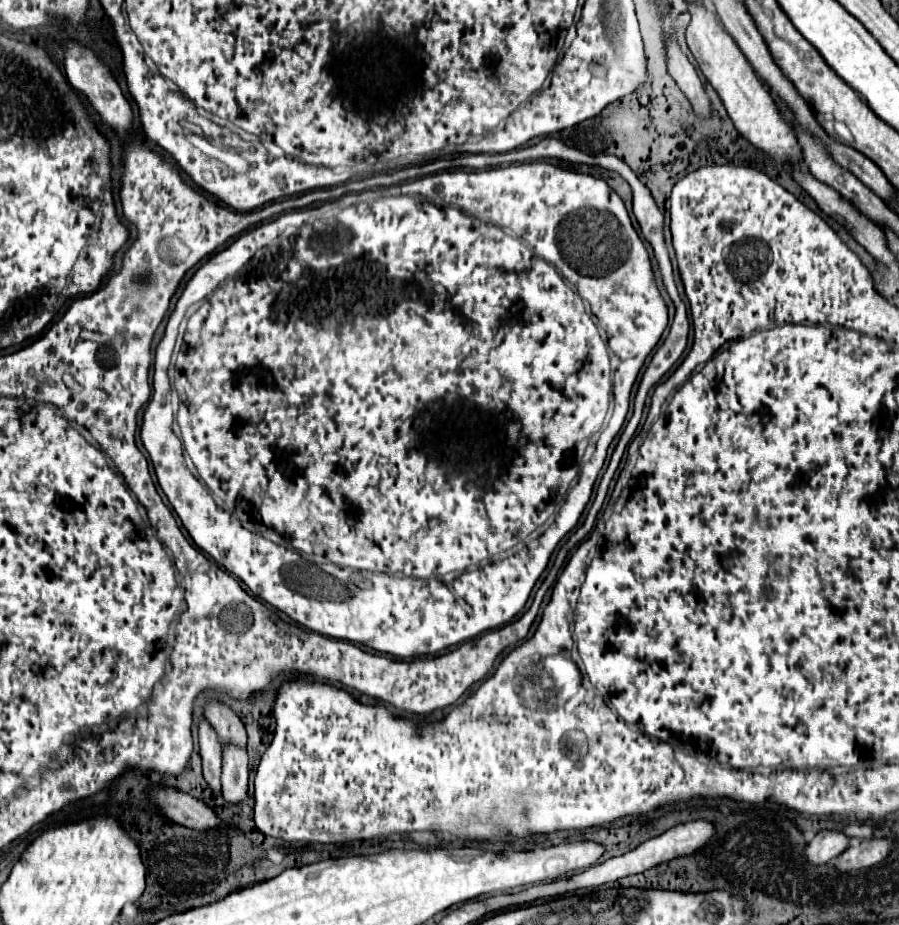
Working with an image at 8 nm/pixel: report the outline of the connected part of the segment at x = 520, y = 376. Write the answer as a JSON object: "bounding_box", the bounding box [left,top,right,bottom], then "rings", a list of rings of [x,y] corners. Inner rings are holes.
{"bounding_box":[141,160,675,660],"rings":[[[540,160],[531,163],[517,162],[509,165],[492,167],[490,169],[483,168],[483,170],[473,170],[473,168],[451,168],[451,170],[439,170],[439,172],[435,172],[435,174],[427,174],[427,178],[407,181],[407,184],[392,185],[390,187],[380,188],[379,190],[368,190],[357,194],[351,193],[338,200],[325,202],[317,207],[308,207],[300,209],[299,211],[294,210],[281,214],[277,219],[267,222],[267,224],[263,224],[263,226],[245,232],[245,234],[239,236],[231,246],[227,246],[225,250],[213,254],[213,256],[211,256],[211,258],[209,258],[209,260],[207,260],[207,262],[191,276],[191,280],[187,282],[187,286],[185,286],[185,290],[183,290],[183,294],[181,294],[181,298],[177,300],[177,306],[175,306],[173,314],[169,316],[165,328],[165,336],[163,336],[163,340],[159,342],[155,352],[153,396],[151,396],[151,400],[149,400],[147,406],[145,406],[143,422],[141,422],[141,442],[143,442],[145,450],[149,452],[149,458],[151,458],[151,462],[153,462],[153,468],[155,468],[155,474],[157,474],[157,480],[159,480],[159,486],[161,486],[161,490],[167,494],[167,498],[169,498],[173,510],[175,510],[177,516],[181,518],[181,522],[183,522],[183,526],[187,528],[187,532],[189,532],[189,536],[193,538],[193,542],[195,542],[205,554],[209,554],[209,556],[215,562],[223,566],[227,572],[235,574],[235,576],[237,576],[237,578],[239,578],[239,580],[241,580],[241,582],[243,582],[257,598],[265,600],[265,602],[271,604],[273,608],[285,612],[291,620],[299,622],[299,624],[305,626],[307,630],[319,632],[319,634],[323,634],[323,636],[337,638],[337,640],[347,640],[347,642],[355,642],[355,644],[365,644],[365,646],[369,646],[369,648],[373,648],[373,650],[377,650],[377,652],[391,654],[391,656],[403,658],[403,660],[405,660],[405,658],[415,658],[415,656],[427,656],[427,654],[443,652],[443,650],[447,650],[447,648],[451,648],[451,646],[457,646],[457,644],[461,644],[461,642],[465,642],[465,640],[471,640],[471,638],[475,638],[475,636],[479,636],[479,634],[483,634],[483,632],[487,632],[487,630],[493,630],[493,628],[499,628],[499,626],[503,626],[503,624],[509,624],[521,610],[522,614],[530,608],[537,590],[543,583],[537,582],[537,580],[544,581],[547,577],[554,564],[557,553],[561,548],[560,545],[565,544],[568,540],[566,539],[565,534],[569,537],[576,531],[573,530],[573,528],[577,529],[580,527],[586,519],[588,510],[596,496],[601,478],[610,462],[613,450],[615,449],[627,422],[633,414],[633,400],[637,388],[639,387],[639,382],[641,382],[641,378],[647,365],[649,365],[649,362],[651,361],[655,350],[661,346],[665,341],[665,338],[667,338],[675,315],[675,306],[663,285],[658,263],[654,257],[650,244],[646,240],[644,240],[643,244],[643,240],[637,236],[637,232],[635,232],[633,225],[639,224],[633,212],[627,212],[627,208],[625,208],[625,204],[623,204],[623,200],[619,198],[617,192],[615,192],[615,198],[611,198],[611,188],[607,186],[605,180],[593,178],[593,176],[589,176],[589,174],[577,174],[577,172],[571,172],[571,170],[563,170],[563,168],[559,166],[553,166],[553,164]],[[586,300],[589,300],[593,312],[586,311],[588,302]],[[173,410],[174,420],[177,421],[180,428],[180,437],[173,434],[173,430],[171,430],[171,424],[173,424]],[[227,510],[229,510],[233,516],[243,518],[243,520],[247,518],[245,512],[253,512],[253,521],[252,523],[251,521],[248,521],[250,525],[243,524],[243,520],[237,522]]]}

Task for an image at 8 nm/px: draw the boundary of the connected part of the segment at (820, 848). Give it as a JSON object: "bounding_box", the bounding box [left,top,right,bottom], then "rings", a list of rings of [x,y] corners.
{"bounding_box":[803,830,849,866],"rings":[[[821,830],[807,846],[803,852],[803,858],[817,866],[817,864],[827,864],[831,858],[839,856],[849,844],[849,838],[841,832],[833,832],[833,830]]]}

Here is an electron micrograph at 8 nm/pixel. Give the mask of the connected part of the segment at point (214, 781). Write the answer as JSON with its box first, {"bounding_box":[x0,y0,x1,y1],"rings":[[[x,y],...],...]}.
{"bounding_box":[199,720,223,796],"rings":[[[201,720],[199,724],[199,748],[201,748],[205,782],[217,796],[221,796],[221,752],[223,750],[207,720]]]}

